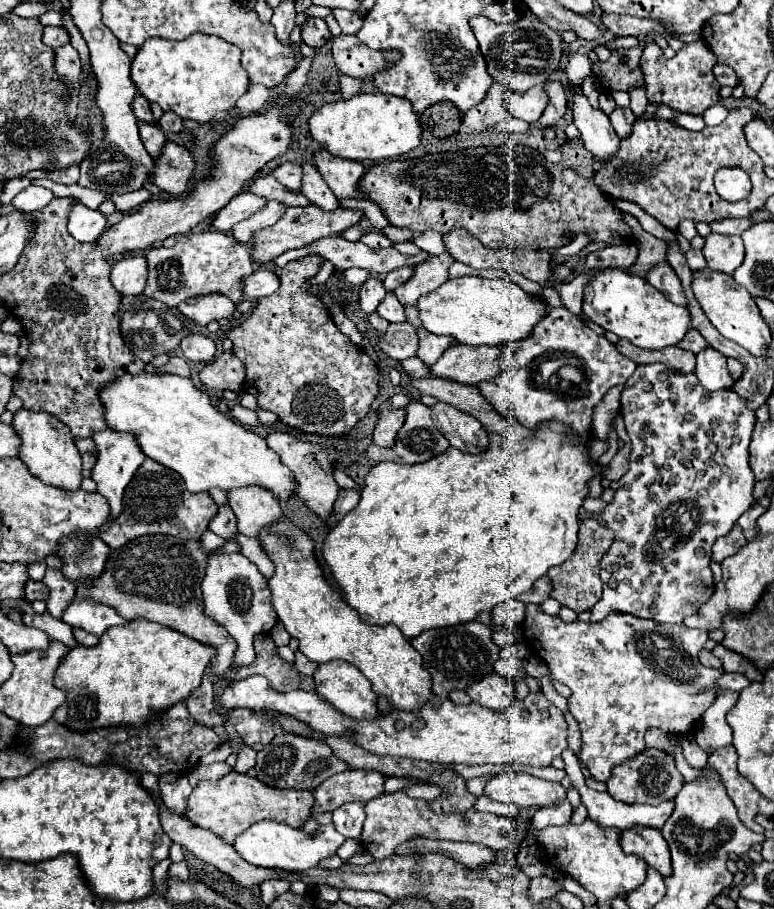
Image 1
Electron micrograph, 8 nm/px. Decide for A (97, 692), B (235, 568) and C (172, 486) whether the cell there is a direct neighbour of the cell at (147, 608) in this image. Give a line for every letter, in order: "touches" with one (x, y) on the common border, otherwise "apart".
A: touches (178, 631)
B: touches (224, 626)
C: touches (156, 533)

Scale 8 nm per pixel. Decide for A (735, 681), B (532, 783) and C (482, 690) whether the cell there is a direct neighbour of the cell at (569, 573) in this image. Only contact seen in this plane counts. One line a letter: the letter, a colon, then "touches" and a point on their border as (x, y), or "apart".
A: apart
B: apart
C: apart

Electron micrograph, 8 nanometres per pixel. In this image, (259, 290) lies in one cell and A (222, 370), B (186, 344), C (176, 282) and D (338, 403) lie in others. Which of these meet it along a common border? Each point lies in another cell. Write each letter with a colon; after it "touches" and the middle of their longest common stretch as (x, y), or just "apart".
A: apart
B: apart
C: touches (241, 279)
D: touches (273, 291)

